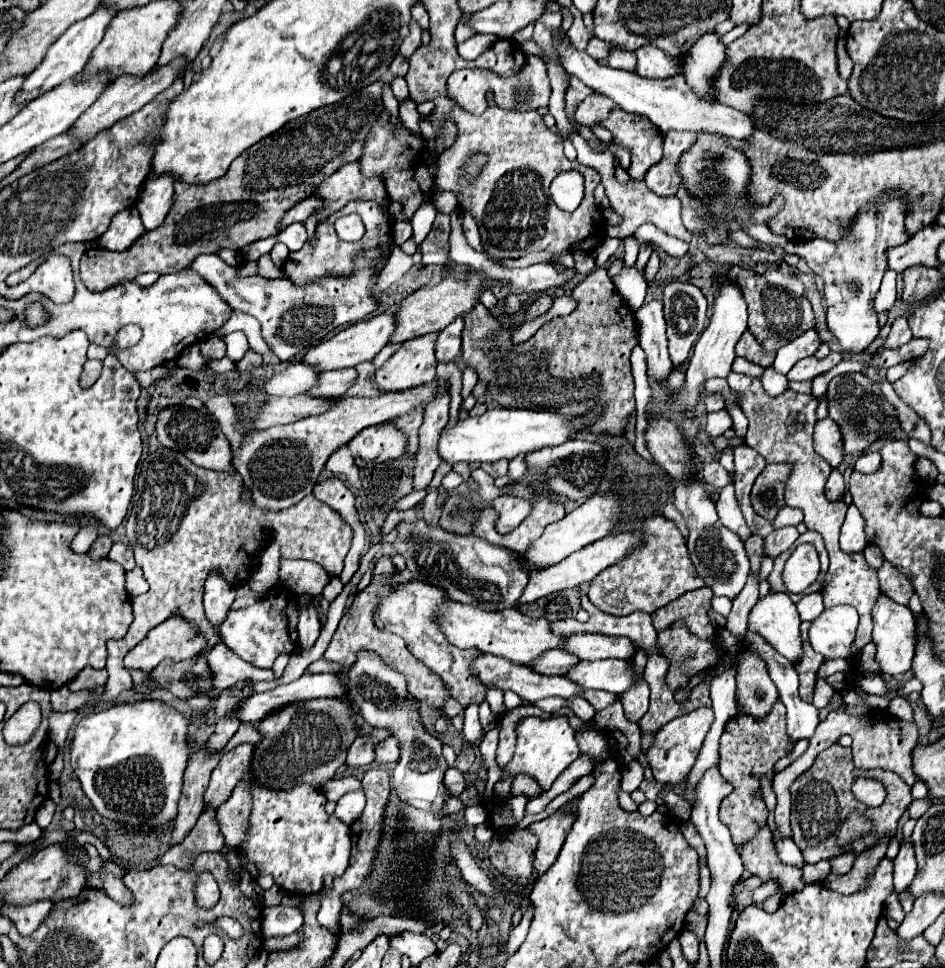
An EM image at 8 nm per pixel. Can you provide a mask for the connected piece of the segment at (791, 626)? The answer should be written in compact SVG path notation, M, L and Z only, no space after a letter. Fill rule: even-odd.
M769 592L765 598L761 598L755 604L749 616L749 630L761 634L781 656L785 656L793 664L803 658L803 638L801 638L799 626L801 626L801 618L795 604L787 594L781 594L781 592Z

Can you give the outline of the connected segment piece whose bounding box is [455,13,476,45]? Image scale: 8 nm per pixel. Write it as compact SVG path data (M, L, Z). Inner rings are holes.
M467 13L463 14L460 23L455 30L455 41L457 45L476 34L475 30L467 24L467 19L469 16L470 15Z

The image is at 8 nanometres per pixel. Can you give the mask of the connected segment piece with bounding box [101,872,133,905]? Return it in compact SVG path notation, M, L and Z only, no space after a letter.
M102 872L101 877L103 879L102 890L110 898L123 905L129 905L133 902L133 895L126 888L122 880L116 878L109 872Z

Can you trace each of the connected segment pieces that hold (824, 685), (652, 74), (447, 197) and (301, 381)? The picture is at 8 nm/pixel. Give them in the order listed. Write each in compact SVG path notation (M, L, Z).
M819 679L815 685L812 703L817 709L825 708L829 705L833 694L834 689L824 679Z
M651 44L641 46L639 50L635 50L635 54L637 54L637 72L643 78L665 80L683 72L683 58L673 60L673 56L665 54L657 46Z
M439 192L439 196L435 198L435 210L441 214L451 214L457 210L457 198L453 192Z
M289 364L285 370L275 372L267 382L263 392L267 396L297 396L307 392L315 380L319 378L313 368L307 368L307 364Z

